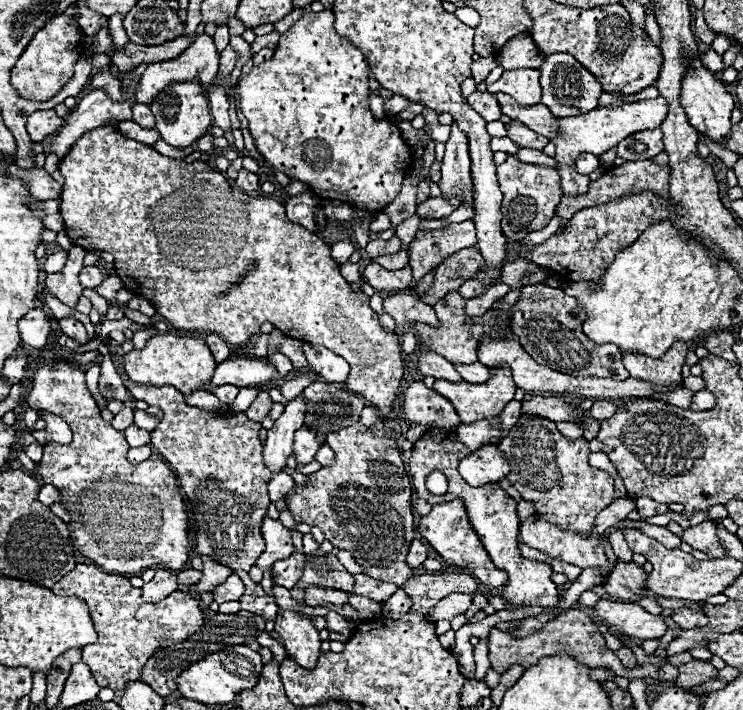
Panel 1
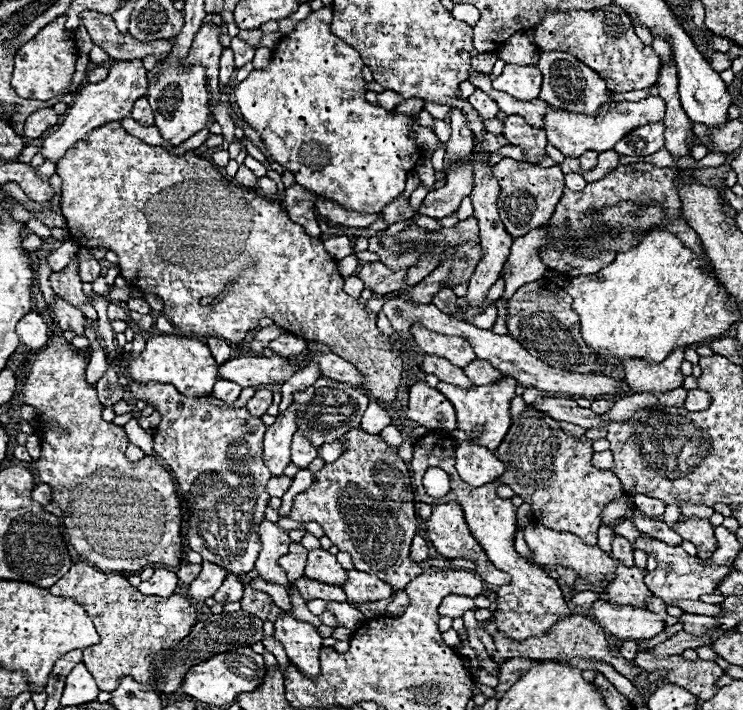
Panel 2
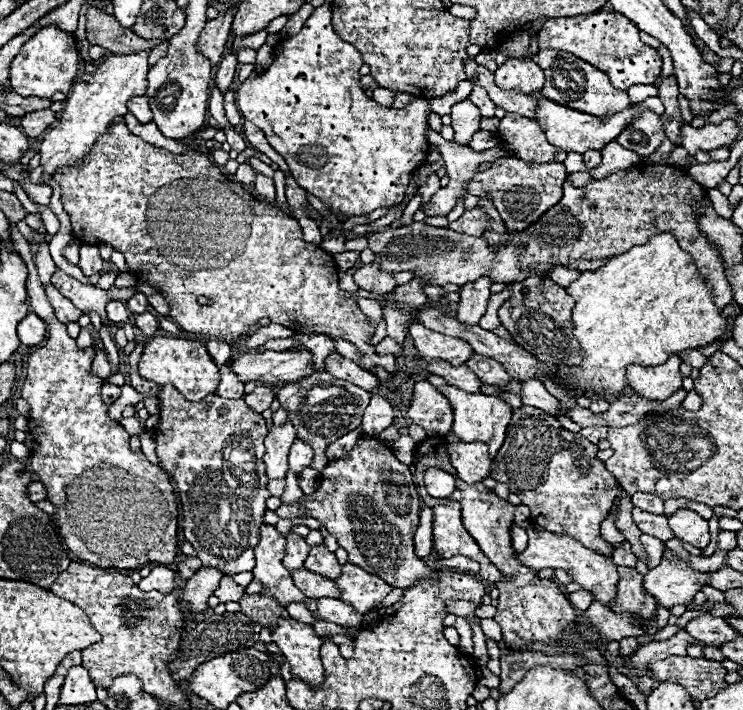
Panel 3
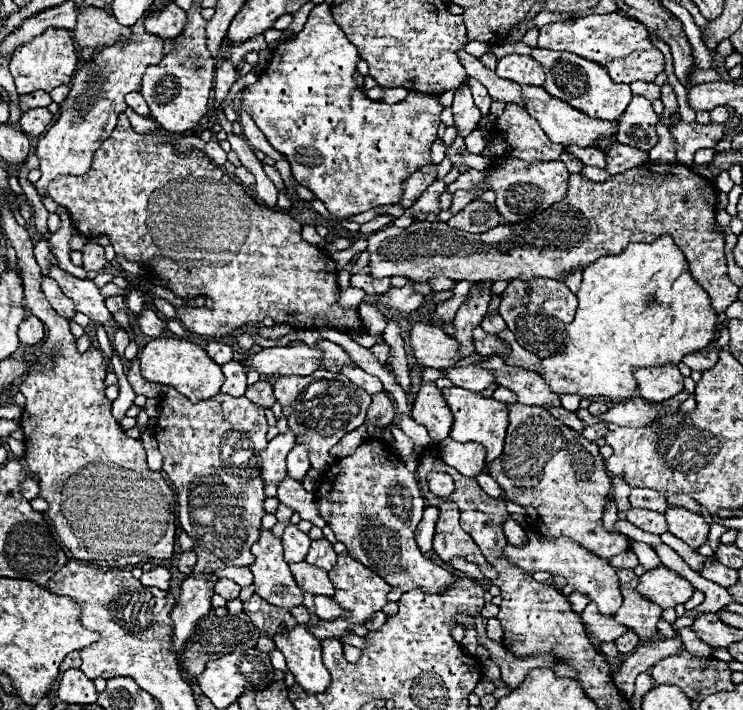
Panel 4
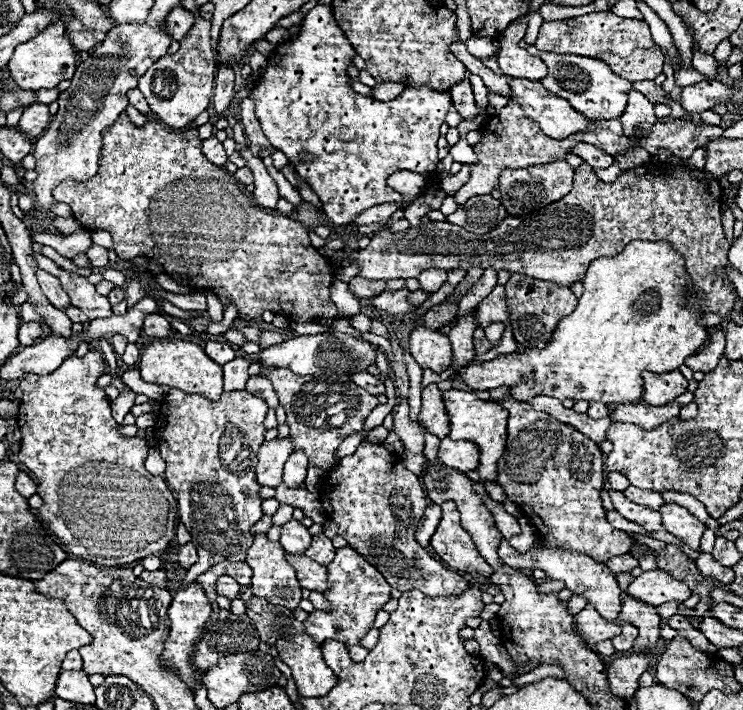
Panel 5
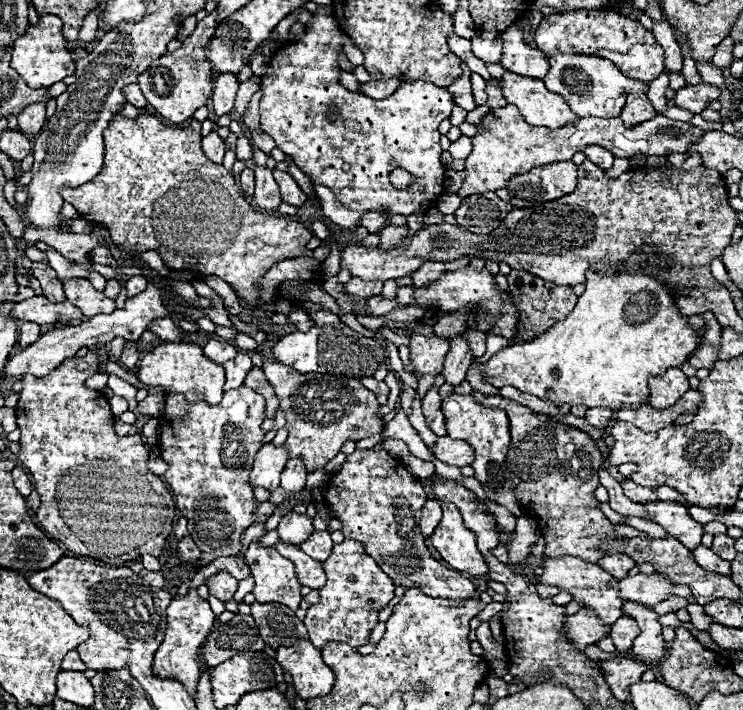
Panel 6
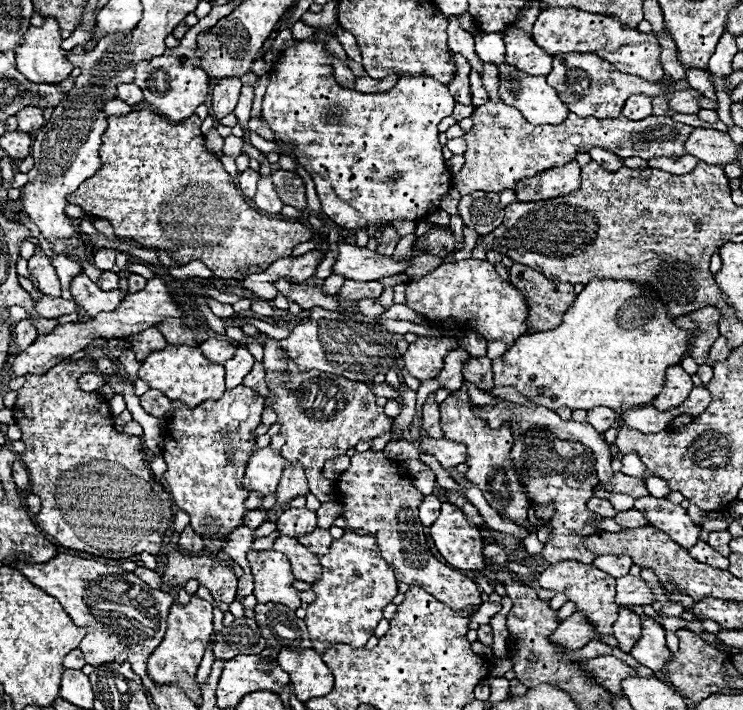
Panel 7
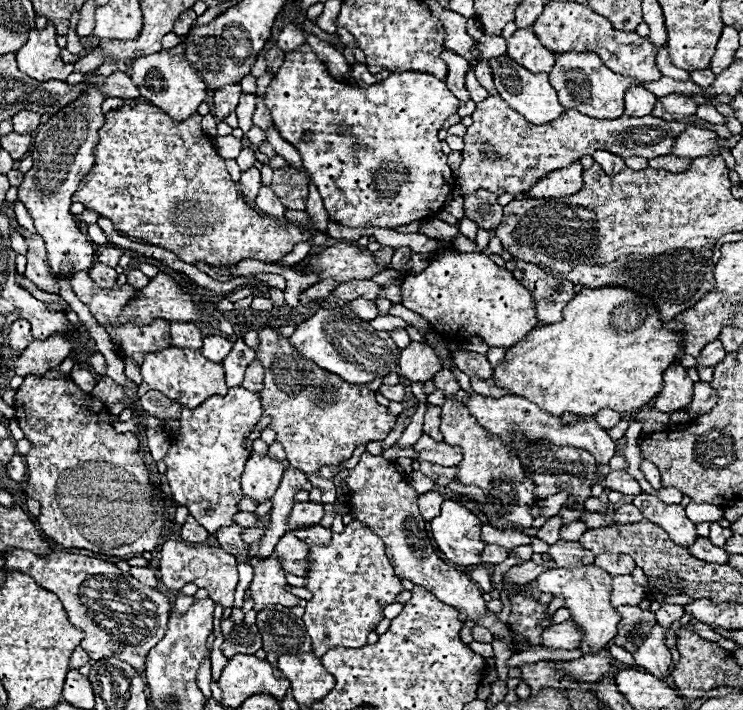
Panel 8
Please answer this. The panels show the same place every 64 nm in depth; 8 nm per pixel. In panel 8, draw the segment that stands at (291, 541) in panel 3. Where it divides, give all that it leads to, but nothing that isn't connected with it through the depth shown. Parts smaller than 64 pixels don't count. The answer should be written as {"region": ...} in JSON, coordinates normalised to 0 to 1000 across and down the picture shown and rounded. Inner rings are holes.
{"region":[[[420,707],[396,710],[388,730],[388,749],[401,746],[401,741],[423,741],[423,735],[433,732],[433,724],[436,724],[433,710],[420,710]]]}

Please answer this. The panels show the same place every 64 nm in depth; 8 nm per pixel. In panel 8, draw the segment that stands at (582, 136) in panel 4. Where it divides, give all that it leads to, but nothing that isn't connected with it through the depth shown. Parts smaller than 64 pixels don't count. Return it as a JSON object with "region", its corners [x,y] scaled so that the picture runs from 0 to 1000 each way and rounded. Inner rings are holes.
{"region":[[[684,79],[657,85],[657,90],[662,93],[665,118],[668,118],[670,132],[676,135],[676,141],[684,144],[686,152],[700,158],[708,169],[713,169],[719,175],[735,175],[735,172],[743,172],[746,166],[751,166],[751,161],[756,161],[759,149],[751,144],[748,127],[738,118],[738,104],[713,104],[708,96],[697,93]]]}

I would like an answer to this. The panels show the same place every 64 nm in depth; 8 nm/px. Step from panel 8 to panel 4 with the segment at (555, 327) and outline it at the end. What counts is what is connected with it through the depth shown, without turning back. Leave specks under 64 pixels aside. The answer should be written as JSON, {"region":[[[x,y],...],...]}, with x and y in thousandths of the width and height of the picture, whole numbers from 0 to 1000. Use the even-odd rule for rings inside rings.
{"region":[[[888,332],[875,344],[848,344],[832,361],[805,363],[786,380],[783,400],[775,411],[778,434],[773,451],[762,459],[762,490],[740,504],[729,504],[727,530],[748,555],[778,555],[781,561],[813,558],[818,569],[837,566],[856,558],[856,538],[848,518],[894,515],[896,510],[913,513],[918,501],[950,490],[966,470],[964,439],[956,428],[950,408],[939,403],[926,380],[926,366],[913,352],[902,332]],[[608,515],[606,521],[598,521],[598,527],[611,544],[627,546],[633,552],[649,552],[651,546],[665,541],[662,524],[643,515]]]}

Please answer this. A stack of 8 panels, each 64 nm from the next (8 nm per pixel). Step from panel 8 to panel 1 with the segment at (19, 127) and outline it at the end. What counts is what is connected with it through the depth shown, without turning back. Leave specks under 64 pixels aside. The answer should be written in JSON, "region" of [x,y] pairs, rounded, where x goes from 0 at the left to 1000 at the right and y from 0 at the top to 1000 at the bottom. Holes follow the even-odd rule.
{"region":[[[51,155],[38,163],[35,180],[43,200],[57,200],[62,194],[70,194],[70,189],[75,189],[83,180],[83,172],[86,166],[75,163],[73,155]]]}

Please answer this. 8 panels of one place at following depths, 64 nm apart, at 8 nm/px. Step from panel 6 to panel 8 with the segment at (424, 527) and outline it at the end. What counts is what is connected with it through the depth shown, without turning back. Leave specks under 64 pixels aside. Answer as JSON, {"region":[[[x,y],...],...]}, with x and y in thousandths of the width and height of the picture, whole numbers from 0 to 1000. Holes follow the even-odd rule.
{"region":[[[573,693],[563,701],[563,713],[565,713],[565,724],[573,735],[579,735],[581,730],[590,727],[590,718],[595,713],[598,701],[590,696],[590,693]]]}

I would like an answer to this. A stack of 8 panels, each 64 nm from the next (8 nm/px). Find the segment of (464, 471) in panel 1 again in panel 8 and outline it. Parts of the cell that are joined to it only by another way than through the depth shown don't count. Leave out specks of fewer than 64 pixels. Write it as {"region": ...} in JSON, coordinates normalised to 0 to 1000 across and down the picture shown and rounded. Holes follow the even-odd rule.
{"region":[[[571,611],[560,625],[557,634],[563,637],[565,648],[576,648],[590,656],[616,656],[622,648],[622,631],[606,628],[600,623],[587,623],[576,611]]]}

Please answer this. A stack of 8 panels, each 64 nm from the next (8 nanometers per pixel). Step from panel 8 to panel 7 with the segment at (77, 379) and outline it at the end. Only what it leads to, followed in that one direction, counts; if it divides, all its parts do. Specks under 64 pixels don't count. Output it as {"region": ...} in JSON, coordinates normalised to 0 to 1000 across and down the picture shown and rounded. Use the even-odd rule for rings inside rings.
{"region":[[[118,525],[112,527],[106,535],[106,544],[116,552],[124,552],[139,544],[143,538],[143,531],[136,527]]]}

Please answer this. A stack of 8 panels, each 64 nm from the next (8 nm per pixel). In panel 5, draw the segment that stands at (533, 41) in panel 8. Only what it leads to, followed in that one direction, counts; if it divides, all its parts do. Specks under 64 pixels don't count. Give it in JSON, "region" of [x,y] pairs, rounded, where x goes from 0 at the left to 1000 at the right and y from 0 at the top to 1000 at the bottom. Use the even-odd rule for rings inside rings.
{"region":[[[703,23],[697,25],[697,31],[689,31],[684,37],[684,42],[676,48],[673,54],[673,76],[670,76],[670,90],[673,90],[673,99],[678,107],[686,107],[686,110],[711,110],[716,115],[727,115],[738,96],[735,90],[721,82],[721,79],[713,79],[708,70],[703,70],[697,65],[697,59],[705,54],[708,48],[708,37],[711,37],[711,28],[713,23]]]}

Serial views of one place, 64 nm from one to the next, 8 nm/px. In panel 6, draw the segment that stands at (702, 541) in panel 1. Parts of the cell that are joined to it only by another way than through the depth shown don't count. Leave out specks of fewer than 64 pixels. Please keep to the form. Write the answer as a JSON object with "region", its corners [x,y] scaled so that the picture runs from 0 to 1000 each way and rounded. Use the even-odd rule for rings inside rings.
{"region":[[[878,707],[867,710],[872,724],[888,738],[904,758],[918,763],[926,775],[934,775],[934,769],[942,769],[942,755],[948,752],[948,744],[942,735],[931,732],[926,718],[913,707]]]}

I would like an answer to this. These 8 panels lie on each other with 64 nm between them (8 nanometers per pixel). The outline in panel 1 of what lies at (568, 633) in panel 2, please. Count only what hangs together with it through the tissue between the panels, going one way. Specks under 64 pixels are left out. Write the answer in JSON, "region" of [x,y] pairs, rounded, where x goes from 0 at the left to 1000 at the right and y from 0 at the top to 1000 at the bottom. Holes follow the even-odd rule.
{"region":[[[783,859],[754,862],[729,887],[724,887],[724,890],[708,896],[708,899],[694,899],[689,893],[681,893],[681,890],[670,887],[670,885],[662,885],[657,901],[659,901],[659,935],[670,949],[678,949],[689,935],[700,935],[703,941],[713,941],[716,935],[724,935],[727,927],[748,921],[748,918],[764,918],[764,921],[773,921],[773,924],[783,921],[783,932],[789,938],[794,938],[794,941],[821,941],[832,952],[840,952],[840,955],[848,955],[848,958],[872,955],[872,952],[886,955],[886,946],[888,946],[888,938],[883,938],[883,935],[869,935],[869,938],[856,938],[851,944],[843,944],[832,932],[826,918],[816,913],[816,901],[805,890],[805,885],[797,879],[794,868],[786,865]]]}

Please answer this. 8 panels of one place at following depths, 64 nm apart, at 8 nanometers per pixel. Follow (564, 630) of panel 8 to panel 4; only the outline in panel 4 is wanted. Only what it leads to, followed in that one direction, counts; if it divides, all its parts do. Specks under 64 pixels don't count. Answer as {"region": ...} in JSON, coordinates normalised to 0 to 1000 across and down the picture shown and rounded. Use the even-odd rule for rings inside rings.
{"region":[[[794,848],[781,868],[786,873],[786,882],[794,887],[794,899],[799,904],[826,904],[829,899],[845,890],[845,885],[826,876],[826,870],[816,870],[813,865],[808,865],[799,848]]]}

